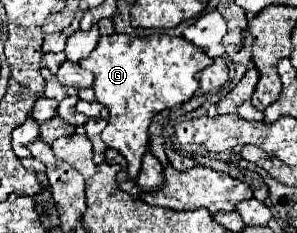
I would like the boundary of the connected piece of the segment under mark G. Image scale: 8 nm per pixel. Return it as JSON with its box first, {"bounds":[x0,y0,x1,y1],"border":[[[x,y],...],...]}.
{"bounds":[79,34,211,178],"border":[[[111,34],[101,36],[97,48],[79,64],[95,74],[93,90],[97,102],[109,108],[109,124],[101,132],[103,142],[125,156],[129,176],[137,178],[141,158],[149,148],[147,130],[153,116],[159,110],[187,102],[199,88],[197,74],[211,64],[211,58],[199,46],[177,36],[153,34],[133,38],[129,34]]]}

